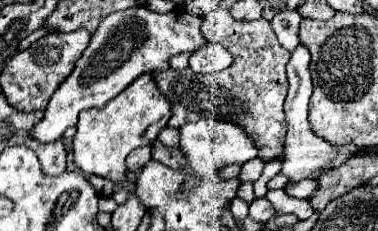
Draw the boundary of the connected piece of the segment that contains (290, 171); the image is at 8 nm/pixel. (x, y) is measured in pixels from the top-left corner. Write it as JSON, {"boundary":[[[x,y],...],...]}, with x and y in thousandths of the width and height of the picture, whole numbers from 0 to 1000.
{"boundary":[[[791,195],[765,273],[759,273],[759,333],[765,333],[765,403],[754,429],[754,506],[759,506],[759,602],[749,619],[749,714],[743,714],[743,758],[754,758],[765,775],[765,792],[786,792],[802,775],[844,775],[854,749],[907,714],[913,697],[923,697],[939,662],[944,636],[939,628],[886,628],[876,610],[860,610],[849,593],[839,593],[823,567],[817,515],[812,515],[812,455],[817,455],[817,420],[823,420],[823,325],[817,325],[817,264],[823,238],[817,221]]]}

